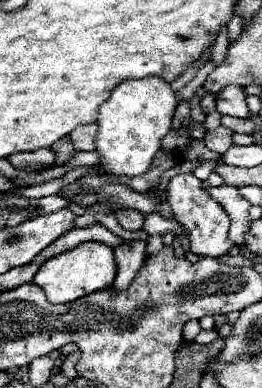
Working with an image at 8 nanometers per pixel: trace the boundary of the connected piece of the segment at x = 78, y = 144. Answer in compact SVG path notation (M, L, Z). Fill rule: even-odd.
M84 125L72 131L70 141L76 151L94 151L94 135L96 135L96 125Z

